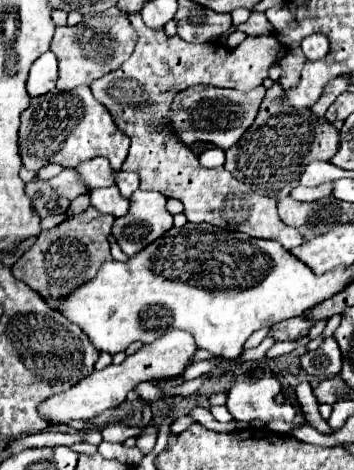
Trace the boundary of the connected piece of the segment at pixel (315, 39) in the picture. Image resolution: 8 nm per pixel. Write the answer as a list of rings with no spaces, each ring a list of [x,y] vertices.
[[[322,33],[308,35],[308,37],[302,41],[302,51],[304,51],[306,59],[310,59],[310,61],[316,61],[316,59],[326,57],[326,55],[328,55],[328,51],[330,51],[328,37],[326,37],[326,35],[322,35]]]

